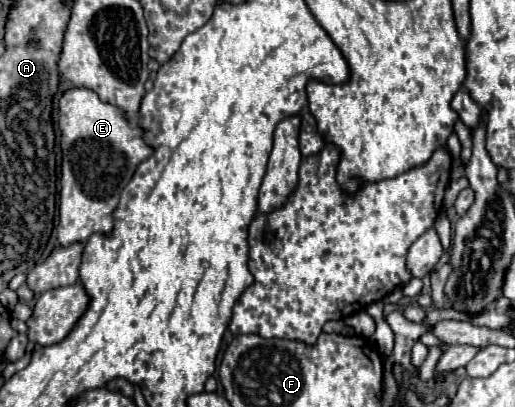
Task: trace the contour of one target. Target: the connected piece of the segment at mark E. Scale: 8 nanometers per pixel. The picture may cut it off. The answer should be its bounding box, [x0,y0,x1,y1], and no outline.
[59,89,151,247]

